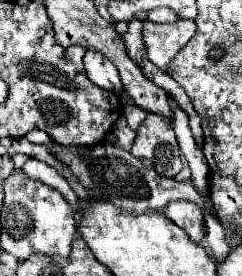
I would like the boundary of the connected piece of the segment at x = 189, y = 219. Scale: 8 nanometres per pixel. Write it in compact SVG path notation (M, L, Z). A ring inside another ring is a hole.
M186 200L170 202L166 206L166 218L170 218L172 222L176 222L176 226L186 230L194 242L200 242L206 234L202 210L200 206L194 206L194 202L186 202Z

